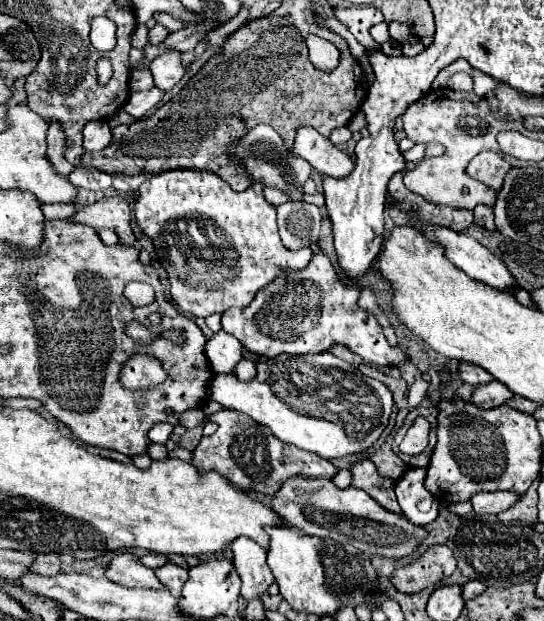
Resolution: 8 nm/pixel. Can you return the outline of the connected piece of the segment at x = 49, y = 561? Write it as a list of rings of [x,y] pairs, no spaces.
[[[57,553],[39,555],[31,567],[33,567],[39,575],[57,575],[57,573],[61,571],[61,559],[59,559]]]

